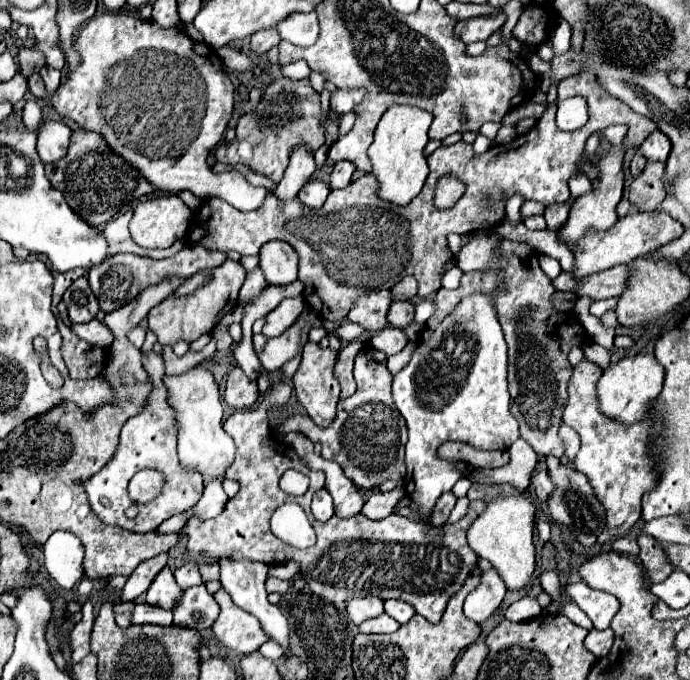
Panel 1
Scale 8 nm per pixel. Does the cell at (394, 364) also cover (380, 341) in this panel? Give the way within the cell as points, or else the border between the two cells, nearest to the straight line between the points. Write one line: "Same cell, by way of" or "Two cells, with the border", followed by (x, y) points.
Two cells, with the border (387, 356), (396, 355), (397, 353), (399, 353), (399, 351), (402, 351), (407, 346), (407, 343), (410, 342)

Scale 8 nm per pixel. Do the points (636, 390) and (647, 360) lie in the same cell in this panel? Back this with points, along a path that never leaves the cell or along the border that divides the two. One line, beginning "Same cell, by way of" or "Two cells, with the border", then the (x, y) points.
Same cell, by way of (640, 375)

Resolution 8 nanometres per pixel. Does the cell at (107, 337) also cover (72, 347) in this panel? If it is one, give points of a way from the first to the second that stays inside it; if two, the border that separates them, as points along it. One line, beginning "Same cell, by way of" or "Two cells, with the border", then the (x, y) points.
Two cells, with the border (71, 328), (71, 331), (79, 339), (85, 340), (96, 347), (107, 349)

